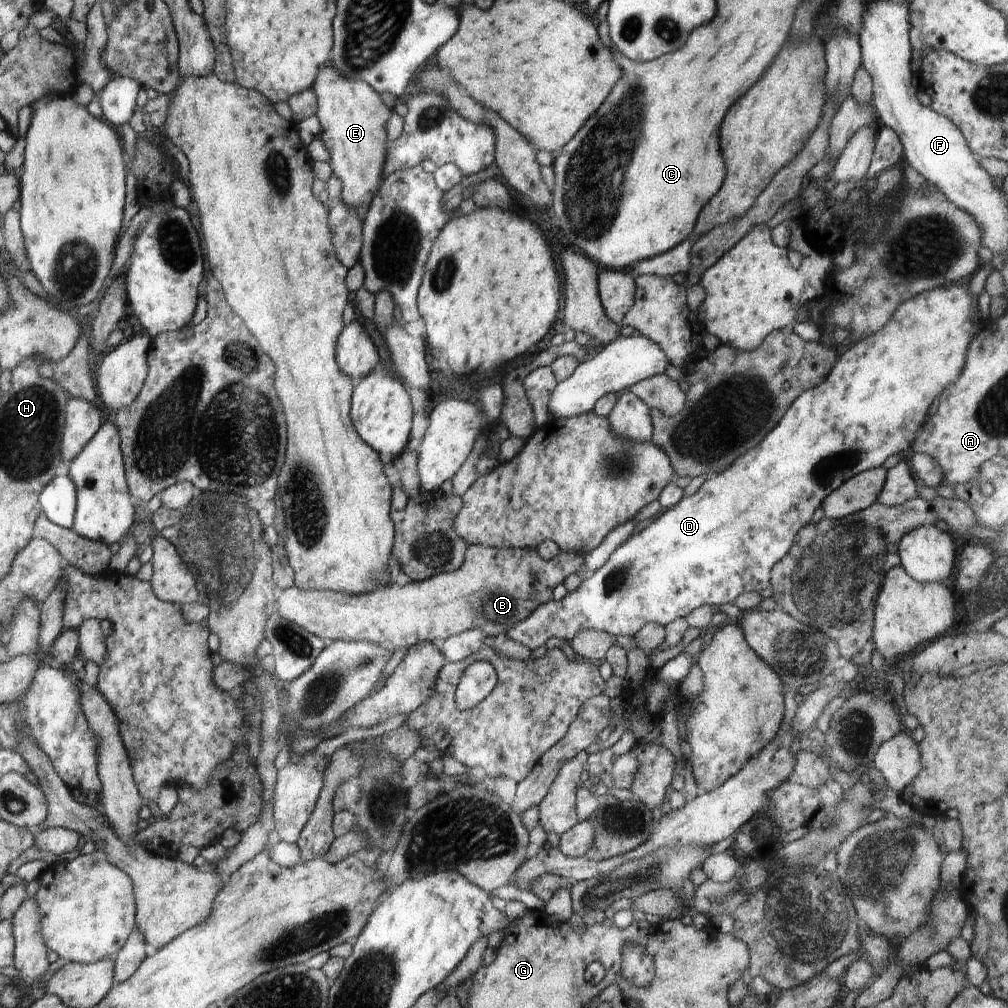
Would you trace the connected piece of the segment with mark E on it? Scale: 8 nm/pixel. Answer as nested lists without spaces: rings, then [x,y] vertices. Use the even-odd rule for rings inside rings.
[[[324,67],[312,86],[317,98],[316,116],[320,121],[320,138],[331,156],[333,175],[341,182],[340,200],[364,217],[370,200],[384,180],[387,164],[388,137],[386,122],[393,109],[389,109],[380,95],[366,82],[342,78],[334,67]]]

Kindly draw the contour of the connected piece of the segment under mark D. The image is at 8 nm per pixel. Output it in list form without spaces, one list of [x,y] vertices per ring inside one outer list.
[[[957,284],[949,285],[948,287],[938,287],[901,302],[891,316],[891,319],[882,329],[862,340],[848,342],[840,350],[839,359],[827,374],[824,382],[813,389],[800,393],[796,397],[796,400],[788,407],[781,421],[760,441],[760,444],[757,444],[753,449],[739,456],[732,463],[732,466],[719,472],[716,478],[706,480],[694,495],[683,496],[676,506],[668,509],[662,516],[658,516],[652,524],[642,531],[634,533],[626,542],[623,542],[612,552],[610,558],[598,570],[595,570],[592,576],[582,581],[582,584],[576,590],[568,593],[559,601],[548,601],[540,605],[528,618],[512,626],[506,634],[498,636],[487,635],[484,639],[484,645],[495,648],[500,643],[505,642],[507,638],[510,638],[510,640],[516,640],[516,642],[524,644],[528,650],[532,651],[540,648],[540,646],[544,646],[544,642],[553,636],[571,642],[575,635],[584,629],[599,630],[611,634],[616,638],[618,636],[629,636],[632,638],[645,624],[656,623],[666,626],[673,620],[684,619],[687,614],[690,614],[701,606],[731,606],[741,593],[759,593],[761,590],[768,588],[771,585],[772,567],[790,550],[796,533],[812,520],[814,510],[823,504],[824,499],[831,492],[834,492],[849,478],[860,474],[862,471],[882,467],[882,464],[886,462],[886,458],[890,458],[894,454],[902,454],[903,450],[906,450],[908,447],[910,448],[911,443],[917,437],[919,429],[926,421],[928,408],[932,406],[932,402],[936,400],[936,396],[948,384],[952,384],[952,382],[956,382],[956,378],[960,378],[960,368],[964,368],[964,358],[966,358],[968,344],[974,340],[976,332],[979,332],[981,328],[980,322],[976,320],[976,304],[978,304],[978,298],[976,298],[976,301],[975,298],[972,298],[969,288]]]

